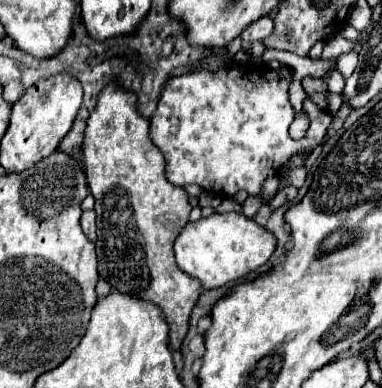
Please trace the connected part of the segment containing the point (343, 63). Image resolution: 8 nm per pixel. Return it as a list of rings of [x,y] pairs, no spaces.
[[[349,51],[349,53],[343,53],[339,59],[337,59],[337,69],[341,71],[343,77],[349,77],[357,67],[357,53],[355,51]]]

